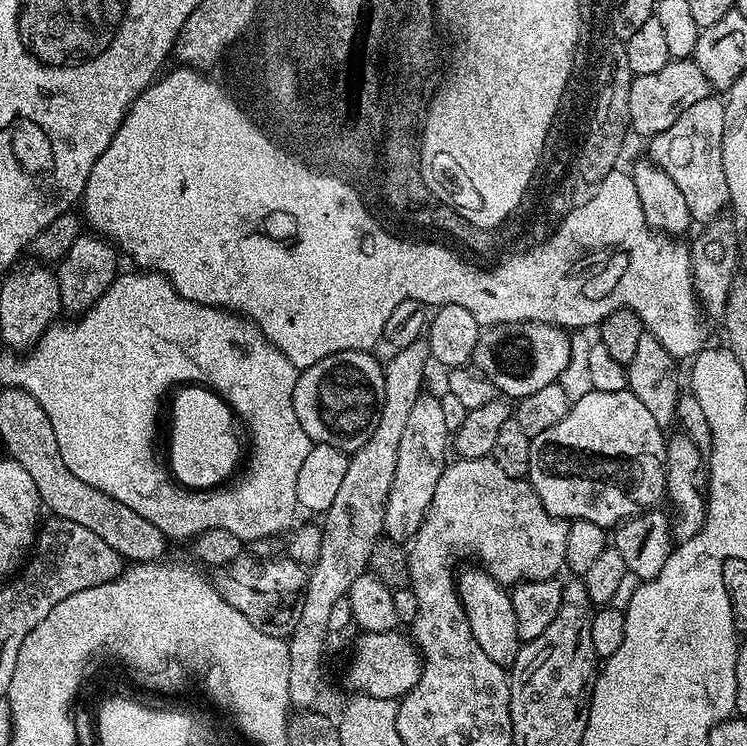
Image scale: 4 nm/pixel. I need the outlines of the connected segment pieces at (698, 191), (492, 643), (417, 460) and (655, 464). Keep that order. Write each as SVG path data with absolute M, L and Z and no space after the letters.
M709 94L702 98L702 102L690 106L686 114L678 117L670 130L662 130L647 141L647 155L651 163L670 174L670 178L674 178L674 186L682 190L686 206L696 222L715 220L729 207L726 179L722 170L724 103L723 99L715 100L715 95Z
M473 566L464 573L459 573L456 590L460 593L460 605L464 607L474 642L482 646L482 651L486 658L490 658L490 662L511 666L519 654L522 641L518 634L518 622L514 618L512 597L505 585L500 584L483 568Z
M421 394L410 406L410 418L406 418L406 427L402 434L402 443L398 446L398 462L394 469L394 482L390 485L390 494L386 498L383 535L397 542L411 541L422 526L424 515L428 512L434 498L434 486L442 478L446 467L444 451L450 448L450 433L446 426L440 396Z
M593 390L584 397L571 401L566 418L562 418L562 422L557 422L555 426L550 426L550 430L542 430L542 434L532 437L530 470L526 479L538 494L542 506L546 506L552 516L565 522L594 522L606 530L612 530L625 520L655 509L659 505L656 503L665 499L665 451L665 433L658 426L658 422L654 422L650 410L646 410L646 406L642 406L642 402L638 402L632 392Z

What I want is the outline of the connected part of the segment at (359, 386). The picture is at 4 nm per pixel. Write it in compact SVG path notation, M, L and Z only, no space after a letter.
M346 350L338 354L330 354L322 358L322 362L314 362L314 366L303 369L297 375L294 386L294 414L298 414L298 422L302 430L313 444L334 446L339 452L351 454L358 451L374 434L376 419L380 417L380 402L384 391L384 370L381 361L372 357L371 351L355 352Z

